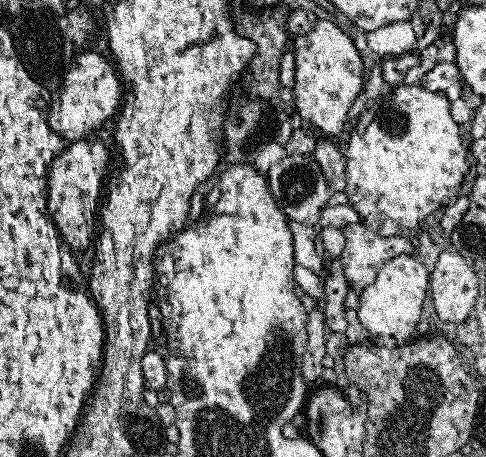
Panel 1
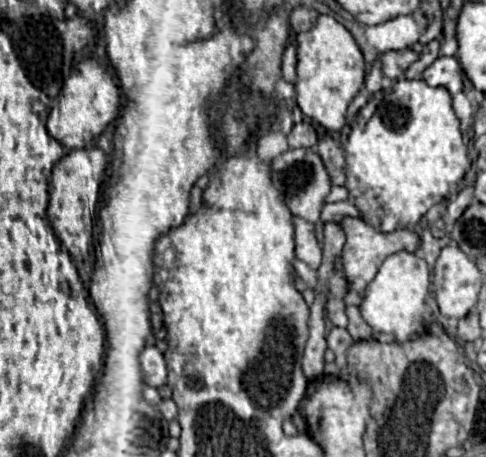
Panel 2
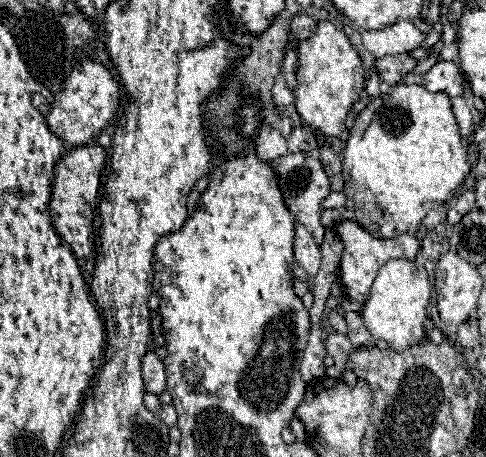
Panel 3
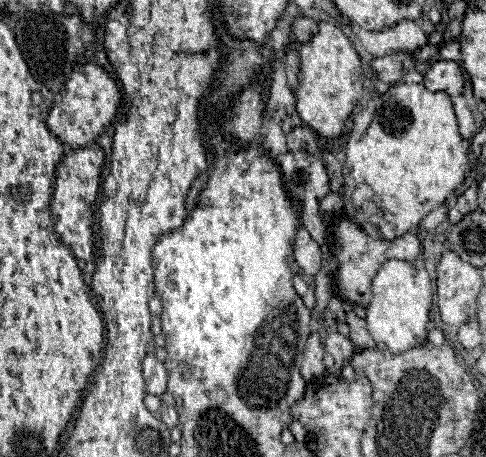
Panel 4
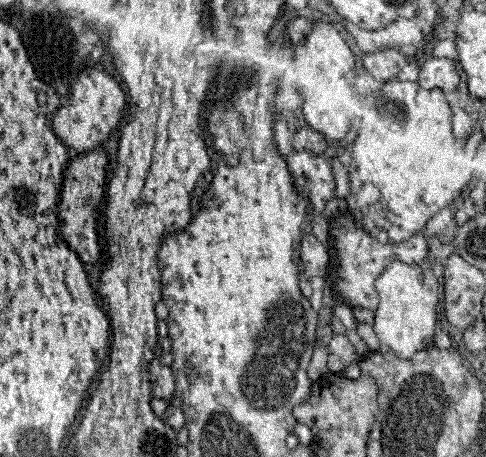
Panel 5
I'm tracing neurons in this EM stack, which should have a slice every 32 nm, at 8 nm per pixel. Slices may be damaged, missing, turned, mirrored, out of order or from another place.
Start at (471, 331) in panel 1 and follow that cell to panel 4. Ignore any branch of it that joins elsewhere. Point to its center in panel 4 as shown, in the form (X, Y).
(469, 334)

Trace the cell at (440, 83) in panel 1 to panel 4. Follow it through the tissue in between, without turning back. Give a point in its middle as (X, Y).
(443, 76)

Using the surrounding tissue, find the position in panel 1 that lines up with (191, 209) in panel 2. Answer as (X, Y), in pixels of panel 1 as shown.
(190, 214)

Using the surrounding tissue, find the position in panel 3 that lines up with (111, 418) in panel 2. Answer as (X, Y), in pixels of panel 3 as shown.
(109, 412)

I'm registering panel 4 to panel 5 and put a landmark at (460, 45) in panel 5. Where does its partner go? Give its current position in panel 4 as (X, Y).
(466, 47)

